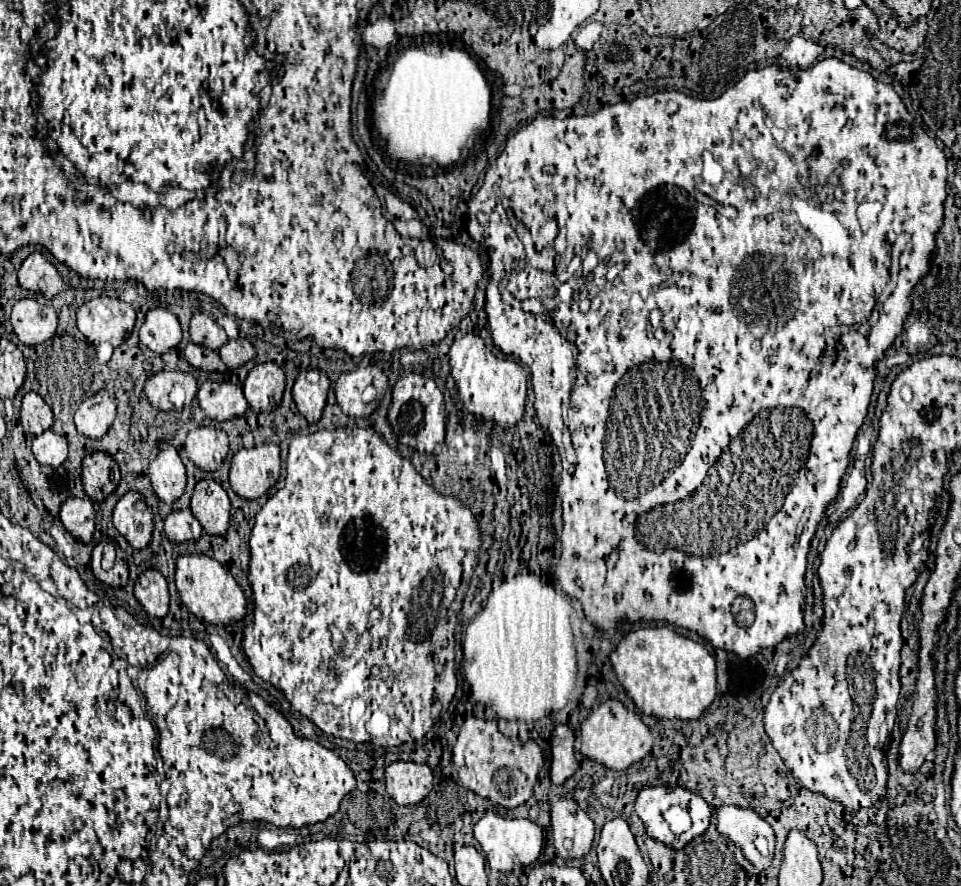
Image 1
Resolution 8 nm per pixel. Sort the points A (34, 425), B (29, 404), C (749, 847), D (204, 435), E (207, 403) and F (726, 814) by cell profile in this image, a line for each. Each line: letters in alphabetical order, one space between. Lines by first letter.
A B
C F
D
E

